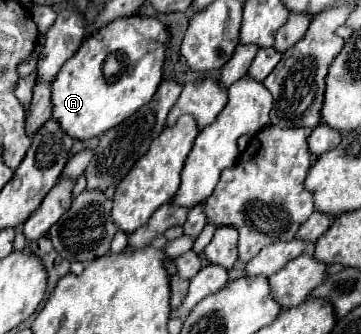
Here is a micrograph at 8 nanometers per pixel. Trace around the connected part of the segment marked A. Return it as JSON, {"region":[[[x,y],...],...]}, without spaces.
{"region":[[[124,16],[88,36],[52,82],[52,118],[74,140],[90,140],[150,102],[160,80],[168,30],[156,18]]]}

